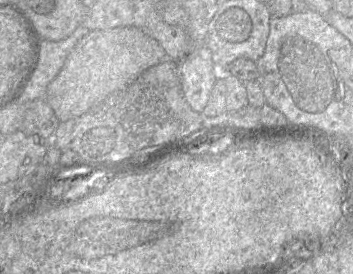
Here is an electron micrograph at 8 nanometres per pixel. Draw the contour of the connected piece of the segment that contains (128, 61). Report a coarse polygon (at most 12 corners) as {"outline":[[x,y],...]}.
{"outline":[[134,26],[89,31],[49,83],[59,123],[167,58]]}

